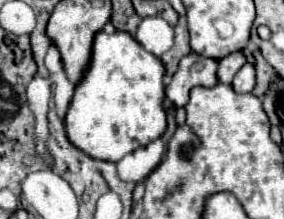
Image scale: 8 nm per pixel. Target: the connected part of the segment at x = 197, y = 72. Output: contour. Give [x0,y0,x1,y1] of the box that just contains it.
[166,52,218,108]

